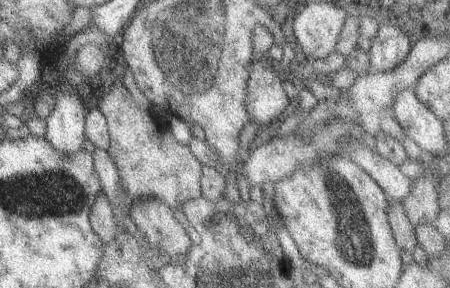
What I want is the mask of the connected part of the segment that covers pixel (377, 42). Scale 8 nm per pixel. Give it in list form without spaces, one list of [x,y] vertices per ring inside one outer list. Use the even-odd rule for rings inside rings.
[[[381,25],[367,49],[370,71],[383,72],[402,63],[409,54],[412,44],[403,31]]]

